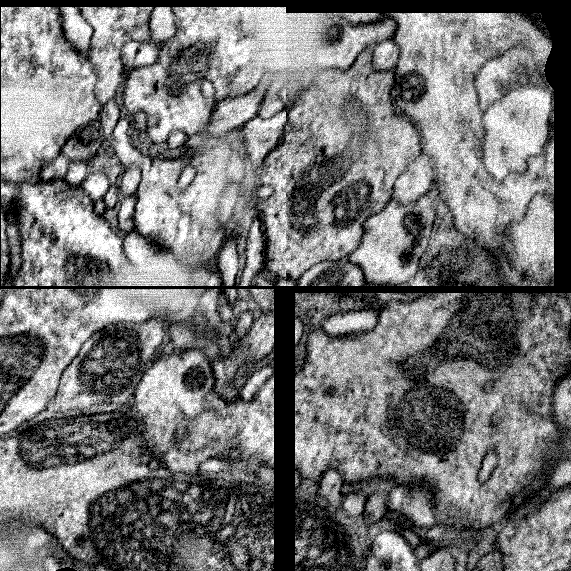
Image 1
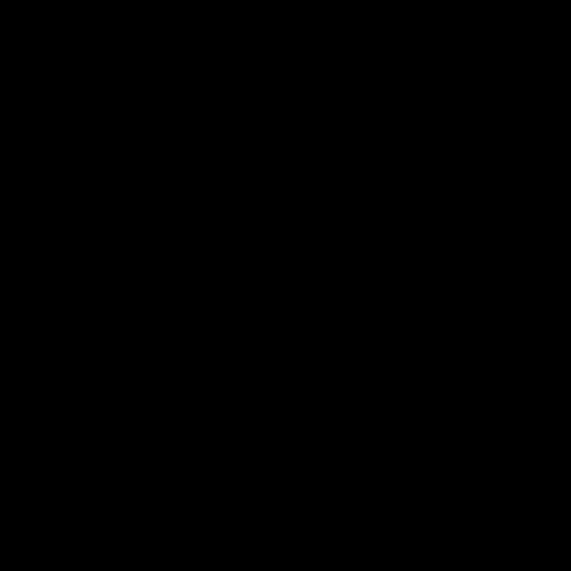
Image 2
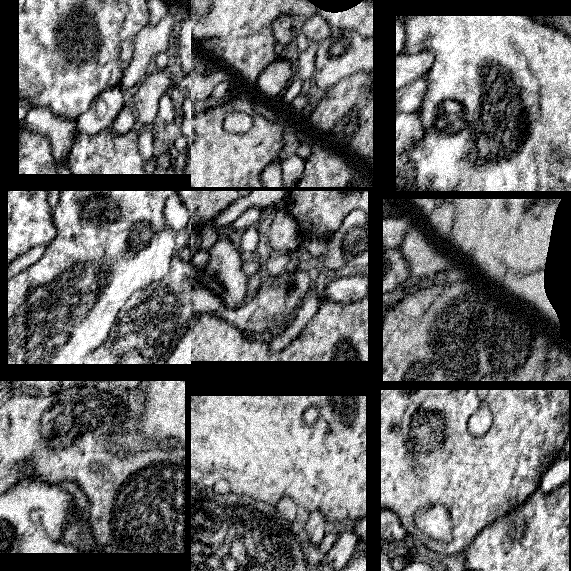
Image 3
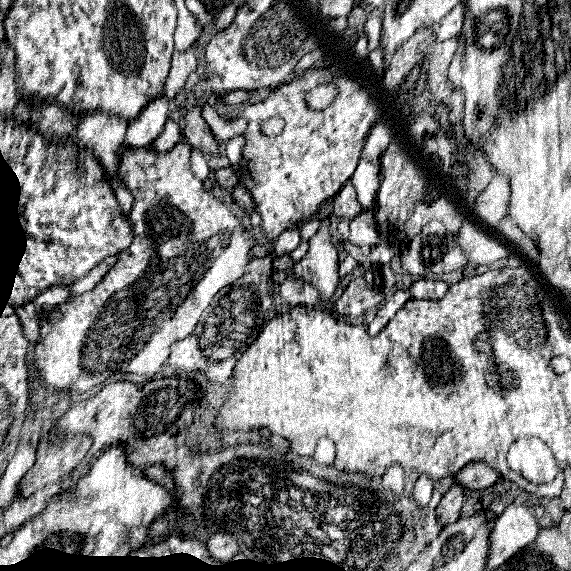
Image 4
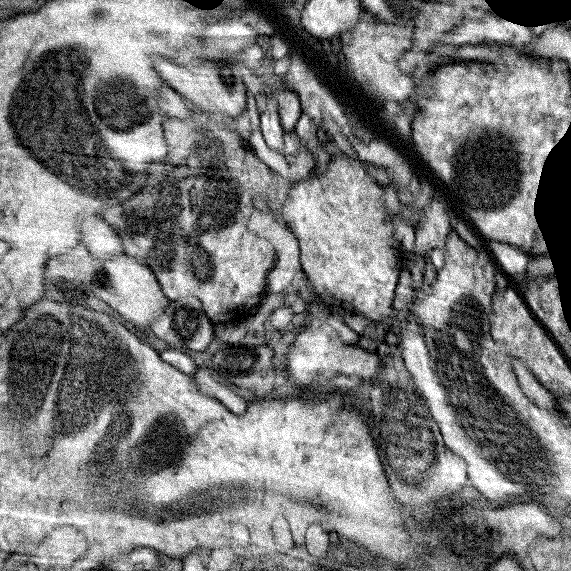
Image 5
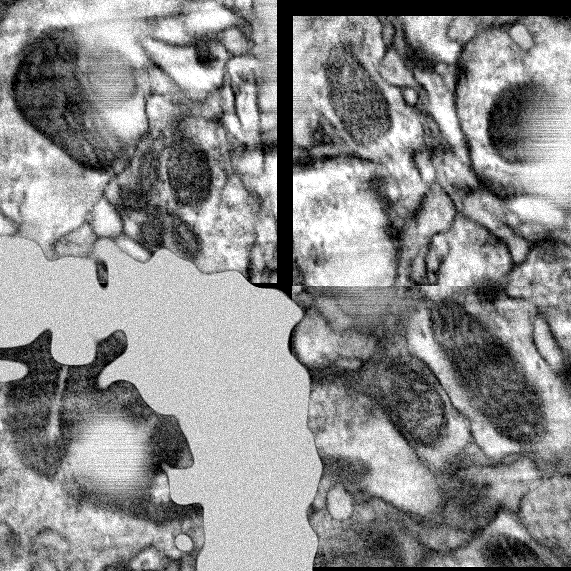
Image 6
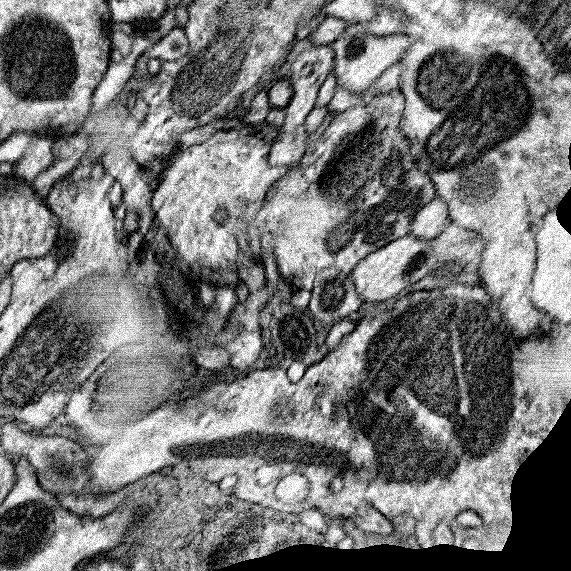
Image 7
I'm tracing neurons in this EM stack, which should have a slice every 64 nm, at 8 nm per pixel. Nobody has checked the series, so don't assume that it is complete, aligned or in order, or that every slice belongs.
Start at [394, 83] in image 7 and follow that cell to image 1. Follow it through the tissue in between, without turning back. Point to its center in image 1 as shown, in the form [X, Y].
[386, 56]

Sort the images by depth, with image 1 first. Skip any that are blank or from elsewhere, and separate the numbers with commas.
1, 3, 4, 5, 6, 7

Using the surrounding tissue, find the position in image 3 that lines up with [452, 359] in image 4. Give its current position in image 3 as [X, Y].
[361, 406]

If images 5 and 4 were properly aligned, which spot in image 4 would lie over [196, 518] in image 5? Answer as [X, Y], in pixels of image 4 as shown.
[422, 443]

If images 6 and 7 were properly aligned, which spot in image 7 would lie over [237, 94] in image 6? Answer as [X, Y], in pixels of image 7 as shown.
[317, 85]

